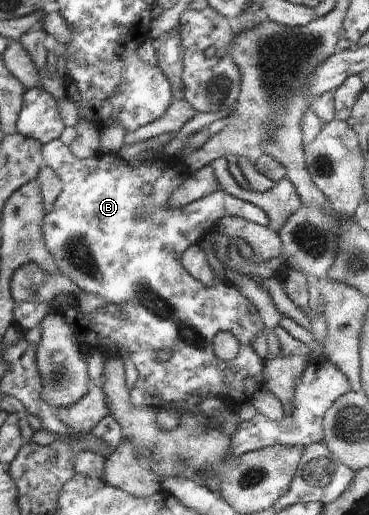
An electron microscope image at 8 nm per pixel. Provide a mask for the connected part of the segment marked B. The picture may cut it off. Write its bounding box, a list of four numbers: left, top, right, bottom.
[16,87,350,457]

